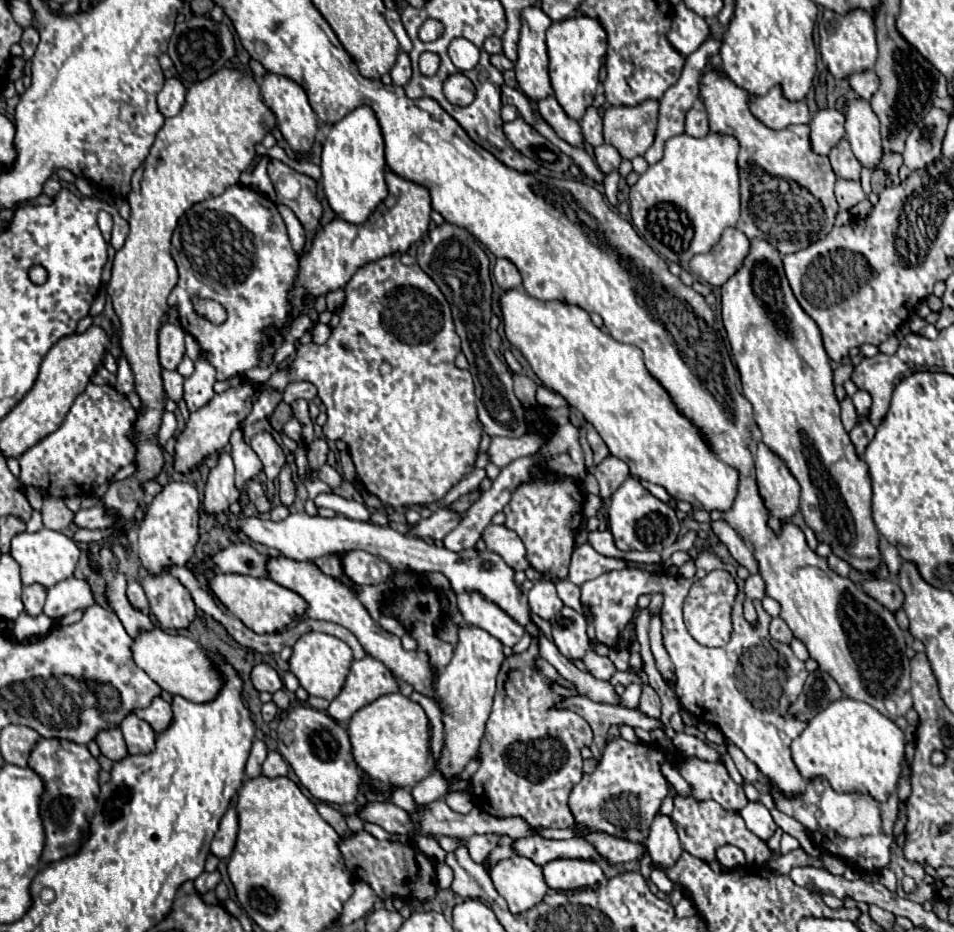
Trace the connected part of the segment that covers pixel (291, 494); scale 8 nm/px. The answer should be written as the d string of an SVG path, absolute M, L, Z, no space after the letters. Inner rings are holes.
M286 462L278 476L279 480L279 498L283 505L290 506L296 498L296 486L293 482L293 472L290 464Z

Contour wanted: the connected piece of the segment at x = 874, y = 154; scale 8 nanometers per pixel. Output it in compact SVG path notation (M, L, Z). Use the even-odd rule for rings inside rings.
M847 99L843 103L845 115L845 139L851 143L855 157L861 165L875 169L881 159L881 135L879 135L879 119L871 109L869 101L863 99Z

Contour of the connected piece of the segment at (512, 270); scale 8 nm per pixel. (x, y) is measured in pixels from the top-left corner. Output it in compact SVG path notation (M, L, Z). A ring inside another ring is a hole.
M497 259L493 267L493 277L501 289L521 287L521 275L517 267L509 259Z

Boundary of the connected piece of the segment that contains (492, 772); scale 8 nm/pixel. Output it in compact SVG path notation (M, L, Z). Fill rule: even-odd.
M533 637L527 651L511 653L501 665L501 669L505 671L505 681L501 685L501 673L499 673L495 703L487 719L485 735L481 739L481 747L477 753L481 765L469 781L469 793L475 801L475 807L493 817L519 815L533 827L567 829L575 823L567 799L573 785L577 785L583 777L581 749L591 745L593 731L589 723L575 711L557 707L563 701L563 697L553 691L553 681L547 679L543 671L537 667L537 657L539 657L537 639L539 637Z

